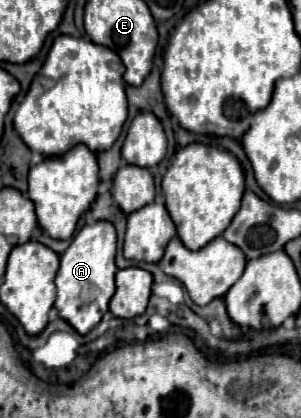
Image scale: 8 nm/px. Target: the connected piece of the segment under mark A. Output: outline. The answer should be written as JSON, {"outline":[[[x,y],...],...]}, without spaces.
{"outline":[[[97,221],[93,225],[83,225],[73,237],[69,249],[61,255],[61,267],[55,277],[55,307],[59,309],[59,315],[81,335],[91,331],[101,321],[103,313],[109,309],[109,299],[115,293],[115,249],[117,233],[113,223]]]}

